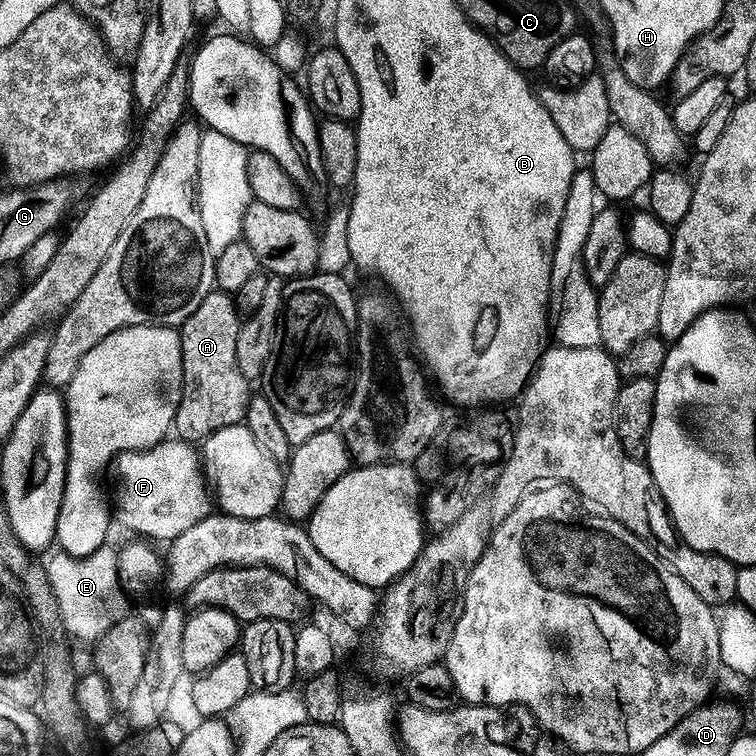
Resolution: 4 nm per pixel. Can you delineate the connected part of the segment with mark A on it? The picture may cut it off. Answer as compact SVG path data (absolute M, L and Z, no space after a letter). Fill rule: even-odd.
M213 290L210 294L206 294L206 298L202 298L202 302L198 302L198 310L194 310L194 314L190 314L190 318L186 318L186 322L179 325L182 386L174 421L174 432L179 439L202 442L210 434L243 421L250 395L250 389L248 389L250 382L242 374L242 370L238 370L238 357L234 354L241 323L242 317L236 311L235 299L227 292Z

